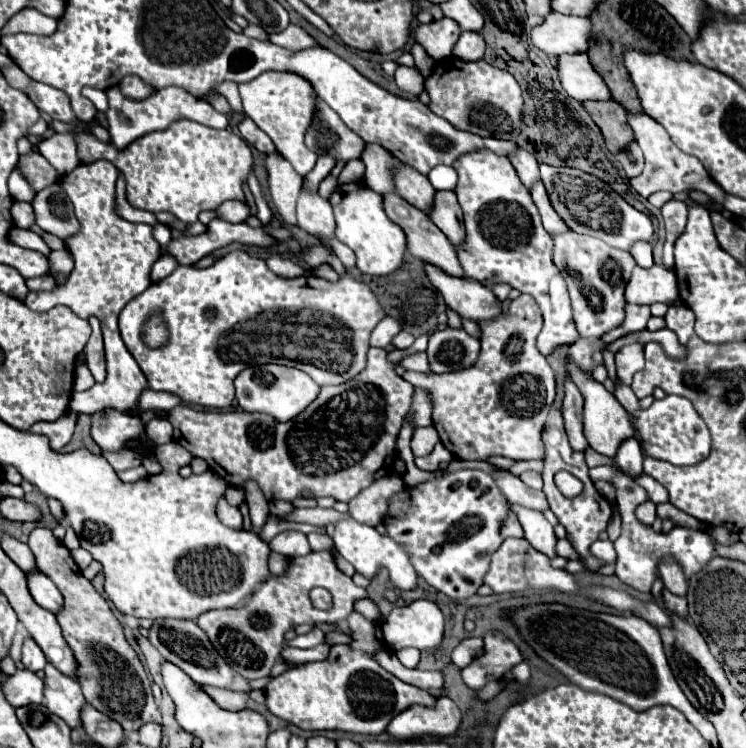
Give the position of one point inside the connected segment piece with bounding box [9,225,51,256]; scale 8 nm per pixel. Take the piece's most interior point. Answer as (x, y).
(25, 238)

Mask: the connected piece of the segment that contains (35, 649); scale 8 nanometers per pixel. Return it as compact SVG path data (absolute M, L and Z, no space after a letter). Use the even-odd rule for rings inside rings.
M25 638L25 644L23 644L23 654L21 654L21 662L27 670L31 672L39 672L45 668L47 660L43 656L43 652L39 650L39 646L35 646L33 638Z

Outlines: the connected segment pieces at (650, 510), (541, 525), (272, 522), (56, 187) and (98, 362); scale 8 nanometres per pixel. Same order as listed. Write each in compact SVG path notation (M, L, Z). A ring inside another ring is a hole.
M643 502L641 506L637 506L637 510L635 510L635 516L639 518L639 522L643 522L645 526L651 526L653 522L655 522L655 516L657 516L657 512L655 512L655 504L653 502Z
M513 504L511 510L515 512L521 528L525 530L525 538L531 542L531 546L553 558L557 538L553 534L553 526L545 520L545 516L539 510L529 510L519 504Z
M270 514L259 535L262 540L269 543L279 532L291 530L291 525L292 522L280 520L277 516Z
M59 182L39 190L31 200L31 206L35 212L35 224L43 232L55 234L61 240L79 232L79 222L71 210L71 200Z
M95 316L87 318L87 322L93 328L93 334L85 346L85 362L91 370L91 374L95 376L95 381L101 382L101 378L106 377L106 360L105 352L103 352L103 336L101 336L101 326L99 320Z

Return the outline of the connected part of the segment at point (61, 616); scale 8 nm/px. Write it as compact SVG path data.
M35 528L27 544L35 556L37 568L43 570L43 574L47 574L63 594L63 608L55 616L63 630L65 642L75 654L75 680L79 682L85 700L99 712L119 722L125 732L137 732L145 722L159 722L159 710L155 706L143 664L125 640L123 628L109 604L81 574L79 566L71 558L71 552L53 536L49 528Z

